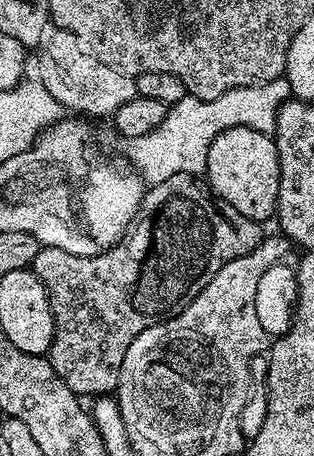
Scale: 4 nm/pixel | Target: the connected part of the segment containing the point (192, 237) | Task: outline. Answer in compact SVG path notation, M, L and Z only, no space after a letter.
M183 172L166 178L166 182L151 185L145 191L131 227L113 248L96 256L79 256L53 246L41 247L40 253L32 259L30 270L48 292L54 332L46 359L53 373L64 379L68 392L72 394L81 392L84 396L96 398L101 394L115 393L130 342L134 342L142 330L186 310L226 262L250 255L262 243L260 228L257 221L238 214L238 210L223 200L215 199L203 179Z

